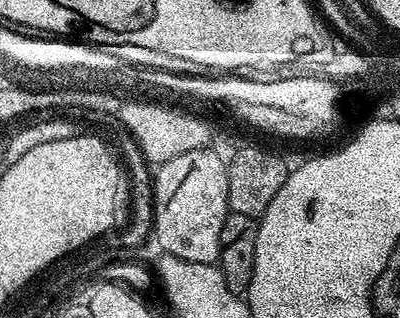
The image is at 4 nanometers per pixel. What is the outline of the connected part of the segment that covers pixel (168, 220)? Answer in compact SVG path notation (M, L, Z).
M210 147L189 150L189 154L177 154L169 162L158 165L153 176L153 236L159 239L162 251L169 256L185 258L185 262L215 264L219 258L221 230L228 214L229 182L228 161L222 160Z

